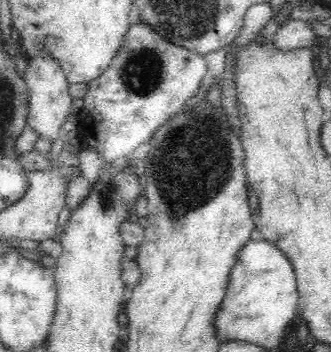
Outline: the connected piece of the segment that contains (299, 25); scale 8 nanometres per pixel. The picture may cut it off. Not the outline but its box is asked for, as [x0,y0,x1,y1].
[272,19,315,53]

